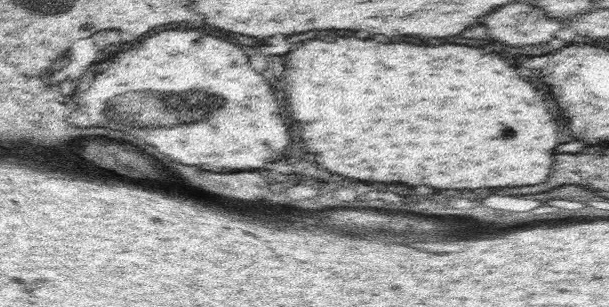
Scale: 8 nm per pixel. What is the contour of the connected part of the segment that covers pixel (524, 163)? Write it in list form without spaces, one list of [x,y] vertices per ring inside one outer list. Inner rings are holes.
[[[351,37],[351,39],[335,39],[335,41],[321,41],[321,39],[311,39],[307,43],[303,43],[299,49],[287,53],[287,61],[285,61],[285,77],[287,77],[287,93],[289,93],[289,105],[291,105],[291,117],[301,121],[301,139],[305,141],[307,145],[307,151],[309,153],[315,153],[319,163],[331,171],[331,173],[339,173],[343,177],[353,177],[353,179],[361,179],[365,181],[365,177],[369,177],[371,181],[379,181],[379,183],[409,183],[409,185],[431,185],[431,187],[437,187],[437,189],[479,189],[479,187],[523,187],[523,185],[535,185],[535,183],[541,183],[549,177],[551,169],[553,169],[553,155],[555,155],[555,147],[559,145],[559,129],[557,129],[557,121],[553,119],[553,115],[547,111],[545,107],[545,99],[537,93],[537,89],[519,77],[517,69],[515,67],[509,67],[505,63],[505,59],[501,59],[499,55],[495,53],[485,53],[481,47],[467,47],[467,45],[435,45],[435,47],[419,47],[419,45],[409,45],[409,43],[377,43],[377,41],[371,41],[371,39],[357,39],[357,37]]]

